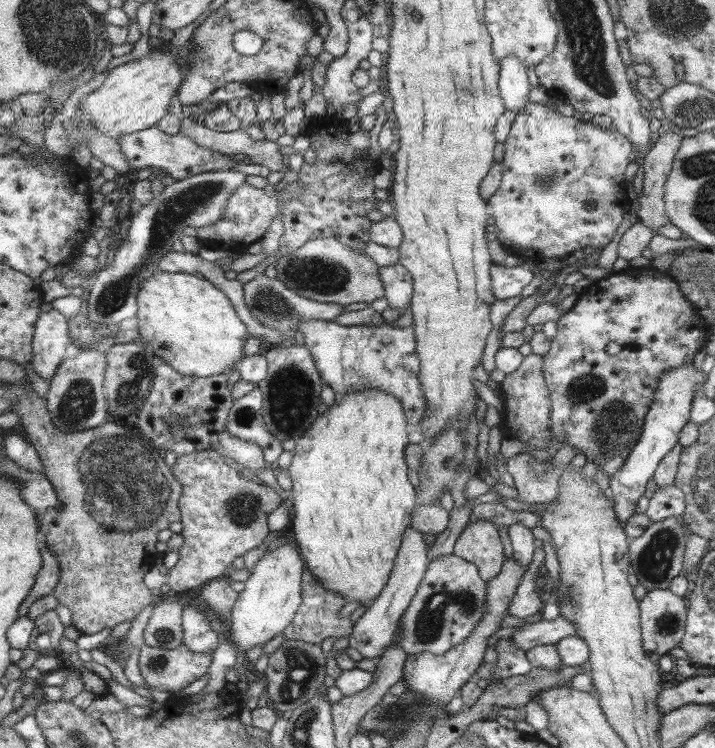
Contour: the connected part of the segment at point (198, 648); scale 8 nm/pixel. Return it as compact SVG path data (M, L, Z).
M187 604L181 610L182 644L195 654L211 652L217 646L218 633L209 626L207 613L200 606Z

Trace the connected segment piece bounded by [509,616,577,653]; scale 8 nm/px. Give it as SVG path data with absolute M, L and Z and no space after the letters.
M557 616L551 620L540 619L537 622L526 623L518 626L510 636L513 646L525 653L525 650L539 646L539 644L554 645L566 636L576 635L575 626L565 618Z

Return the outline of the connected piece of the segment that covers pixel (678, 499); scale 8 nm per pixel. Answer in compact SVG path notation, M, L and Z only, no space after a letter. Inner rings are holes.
M674 485L658 488L648 498L649 507L644 514L651 523L670 517L679 517L684 512L684 495Z

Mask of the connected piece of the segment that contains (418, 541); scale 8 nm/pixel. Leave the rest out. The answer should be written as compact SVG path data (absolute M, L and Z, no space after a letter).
M408 529L403 534L402 544L398 549L398 556L394 560L394 568L391 569L389 581L382 593L373 600L364 613L355 621L351 632L348 634L348 647L355 649L362 658L373 661L383 652L383 649L392 640L392 635L397 630L399 618L410 606L411 598L416 594L419 584L422 582L427 565L430 564L425 544L424 534Z

